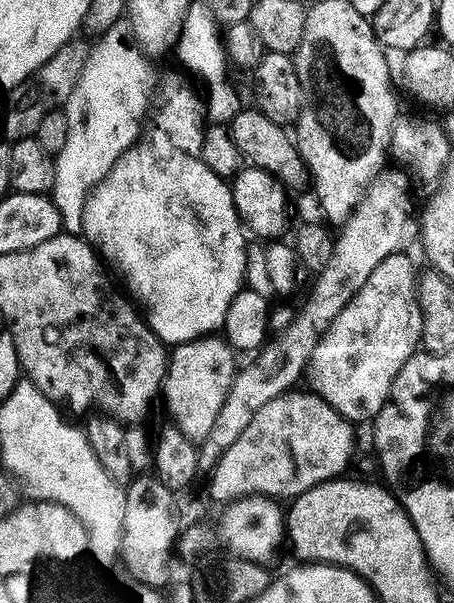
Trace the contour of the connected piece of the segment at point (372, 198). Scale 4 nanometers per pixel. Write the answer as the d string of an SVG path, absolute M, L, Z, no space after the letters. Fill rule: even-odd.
M383 171L374 179L372 187L366 191L366 197L355 210L348 224L341 229L334 245L332 262L324 271L317 273L314 290L306 305L301 306L291 326L277 333L274 339L253 357L250 365L239 371L232 382L232 390L228 394L228 402L224 402L224 410L220 410L220 418L216 418L216 426L212 434L200 446L199 466L206 474L213 473L214 467L240 442L240 434L252 426L252 418L268 402L280 398L285 392L293 392L303 383L310 367L310 359L320 346L324 334L344 314L348 302L368 286L368 278L376 274L380 262L388 262L388 258L399 255L406 244L406 239L416 232L416 214L414 218L414 200L410 197L410 180L402 172Z

